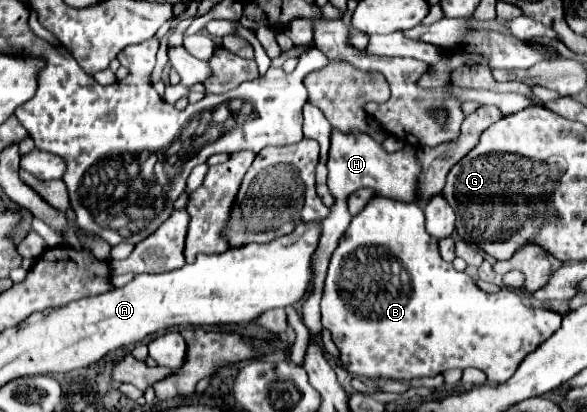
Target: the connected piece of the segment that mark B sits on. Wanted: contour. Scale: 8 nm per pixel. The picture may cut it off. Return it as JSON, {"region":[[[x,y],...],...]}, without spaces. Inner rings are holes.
{"region":[[[374,197],[364,211],[360,211],[350,227],[346,229],[346,233],[342,235],[332,259],[330,259],[330,267],[328,267],[328,277],[326,277],[326,285],[324,285],[324,295],[322,295],[322,325],[324,329],[330,331],[332,341],[336,343],[338,351],[340,351],[340,361],[342,367],[352,373],[352,375],[360,375],[360,377],[372,377],[372,379],[396,379],[396,381],[410,381],[414,377],[436,377],[442,371],[448,369],[468,369],[468,367],[476,367],[482,369],[488,375],[488,383],[504,383],[506,379],[510,379],[514,375],[514,371],[518,369],[518,363],[532,351],[536,349],[542,341],[546,341],[558,327],[560,327],[560,313],[550,311],[550,309],[542,309],[542,307],[528,307],[522,303],[520,295],[510,291],[510,289],[500,289],[498,293],[486,293],[482,291],[474,279],[466,273],[458,273],[452,263],[446,263],[440,253],[438,253],[438,241],[426,233],[424,229],[424,211],[420,209],[420,205],[416,203],[404,203],[404,201],[396,201],[396,199],[388,199],[388,197]]]}

